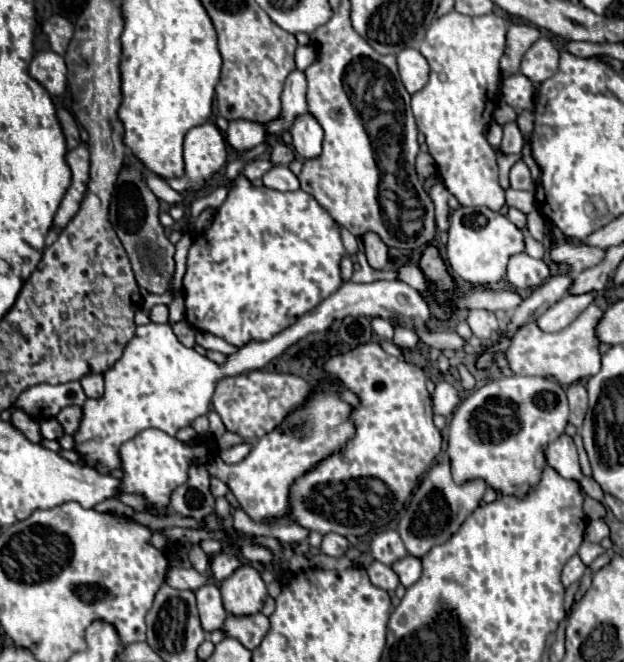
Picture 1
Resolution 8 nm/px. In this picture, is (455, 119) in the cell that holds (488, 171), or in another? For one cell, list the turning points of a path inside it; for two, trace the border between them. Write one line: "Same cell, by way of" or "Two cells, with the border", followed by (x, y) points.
Same cell, by way of (485, 169), (489, 154)

